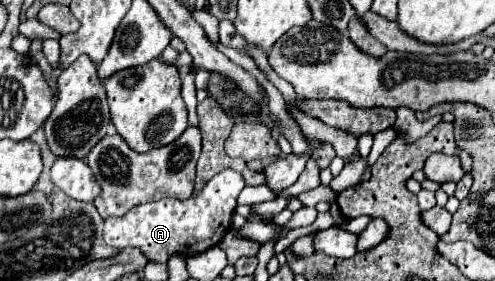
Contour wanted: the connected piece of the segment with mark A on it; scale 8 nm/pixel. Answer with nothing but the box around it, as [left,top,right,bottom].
[103,170,245,262]

